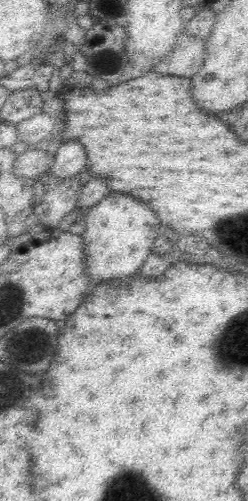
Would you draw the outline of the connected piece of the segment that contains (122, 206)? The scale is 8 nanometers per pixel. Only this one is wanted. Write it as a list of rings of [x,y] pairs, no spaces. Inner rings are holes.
[[[109,194],[97,206],[85,210],[81,219],[81,239],[85,251],[85,273],[94,282],[122,281],[137,272],[152,251],[153,242],[161,234],[157,214],[129,194]]]

